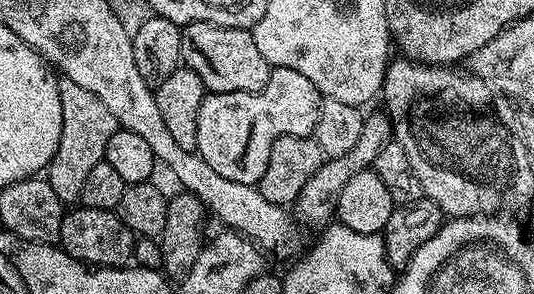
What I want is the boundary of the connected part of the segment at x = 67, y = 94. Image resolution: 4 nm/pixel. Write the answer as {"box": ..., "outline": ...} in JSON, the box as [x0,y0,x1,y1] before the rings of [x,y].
{"box":[46,89,118,205],"outline":[[[64,89],[61,90],[60,99],[64,102],[62,137],[54,157],[47,165],[46,178],[50,189],[54,189],[54,193],[58,193],[66,205],[72,205],[79,200],[82,185],[86,185],[86,177],[90,177],[90,169],[104,162],[106,141],[110,141],[112,134],[118,130],[118,124],[114,113],[101,109],[94,93]]]}

